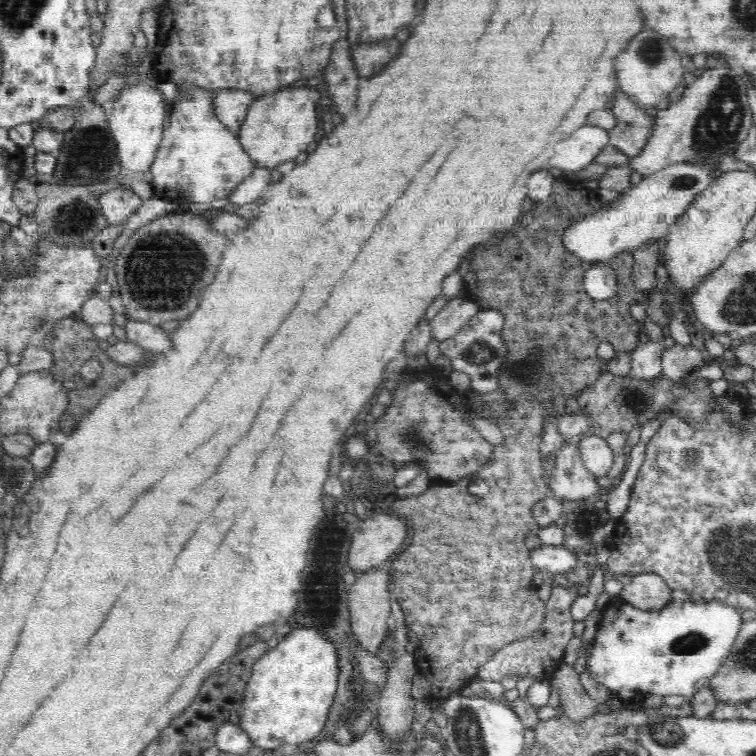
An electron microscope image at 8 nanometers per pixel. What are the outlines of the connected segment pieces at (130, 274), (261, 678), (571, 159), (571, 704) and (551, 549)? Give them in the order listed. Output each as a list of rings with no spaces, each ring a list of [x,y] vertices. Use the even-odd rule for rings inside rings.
[[[187,211],[153,218],[141,226],[120,249],[115,261],[116,282],[126,314],[132,321],[162,325],[192,314],[208,284],[212,284],[218,262],[232,236],[210,228],[213,214],[200,215]]]
[[[316,628],[292,630],[274,648],[264,653],[252,667],[251,676],[245,688],[244,701],[241,701],[239,726],[248,735],[249,742],[258,748],[274,750],[286,744],[298,746],[314,739],[324,728],[330,708],[336,697],[338,686],[338,653],[336,644],[330,643]]]
[[[582,126],[556,148],[556,156],[552,156],[550,162],[564,172],[580,173],[595,162],[596,156],[609,143],[609,136],[609,131],[599,126]]]
[[[561,661],[556,666],[552,678],[548,680],[550,686],[555,686],[559,690],[560,707],[571,721],[590,720],[598,708],[598,701],[592,700],[586,694],[579,677],[572,665]]]
[[[542,545],[531,551],[532,567],[546,576],[553,573],[565,573],[576,565],[576,556],[562,546]]]

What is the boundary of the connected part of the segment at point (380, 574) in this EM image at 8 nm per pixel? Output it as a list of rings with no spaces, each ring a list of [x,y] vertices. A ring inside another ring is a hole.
[[[387,566],[362,573],[349,588],[348,608],[352,634],[360,646],[370,655],[379,655],[381,647],[386,642],[391,628],[390,571]]]

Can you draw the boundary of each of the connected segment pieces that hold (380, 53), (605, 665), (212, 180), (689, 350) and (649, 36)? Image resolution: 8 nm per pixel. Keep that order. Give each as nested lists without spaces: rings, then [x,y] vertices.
[[[388,40],[388,44],[372,44],[372,48],[368,46],[370,46],[368,43],[351,46],[351,58],[356,65],[356,73],[364,78],[378,74],[400,50],[398,40]]]
[[[621,599],[612,600],[606,608],[603,610],[601,616],[602,620],[599,622],[599,628],[597,634],[592,642],[591,655],[588,657],[587,666],[589,674],[591,675],[599,685],[606,686],[610,692],[612,700],[620,700],[629,702],[633,697],[636,698],[638,694],[655,694],[658,696],[686,696],[692,698],[696,692],[699,692],[700,688],[706,687],[708,681],[714,676],[720,667],[723,666],[723,662],[726,660],[728,654],[734,646],[738,632],[740,632],[740,626],[742,620],[742,610],[738,610],[732,606],[716,601],[704,601],[701,599],[685,599],[685,600],[672,600],[667,606],[661,609],[639,609],[631,604],[628,604]]]
[[[178,85],[180,88],[180,92],[183,92],[183,95],[179,98],[178,102],[172,106],[171,109],[168,110],[168,115],[165,117],[163,137],[156,151],[155,159],[152,161],[151,170],[148,175],[148,179],[153,186],[154,196],[160,197],[161,199],[166,199],[169,201],[176,200],[176,198],[184,198],[184,200],[190,200],[190,202],[202,202],[210,203],[212,200],[216,200],[216,198],[227,198],[227,196],[244,180],[250,176],[250,173],[256,168],[255,161],[251,159],[250,153],[243,148],[241,141],[237,140],[237,135],[232,133],[226,125],[220,122],[220,119],[216,117],[216,113],[214,113],[214,100],[215,94],[207,94],[205,90],[202,88],[196,88],[196,86],[192,87],[182,87]]]
[[[675,344],[662,354],[662,374],[672,382],[678,382],[704,364],[703,355],[693,345]]]
[[[644,28],[638,36],[632,38],[626,50],[616,58],[616,70],[622,93],[640,106],[658,105],[660,100],[664,100],[672,90],[676,90],[676,86],[682,82],[685,74],[680,53],[665,36],[660,36],[650,28]]]

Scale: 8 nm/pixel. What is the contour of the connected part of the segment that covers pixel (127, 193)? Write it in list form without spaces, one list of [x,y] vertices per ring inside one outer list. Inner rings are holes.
[[[121,185],[99,197],[100,213],[104,214],[110,225],[119,225],[143,207],[143,202],[130,188]]]

